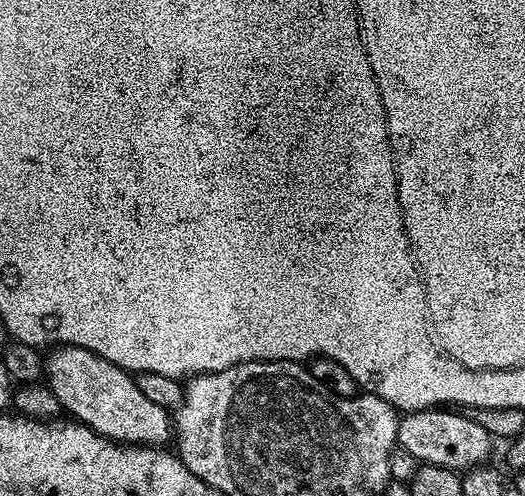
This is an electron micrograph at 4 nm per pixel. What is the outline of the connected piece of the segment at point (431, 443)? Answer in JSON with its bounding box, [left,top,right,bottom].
[397,407,495,473]

